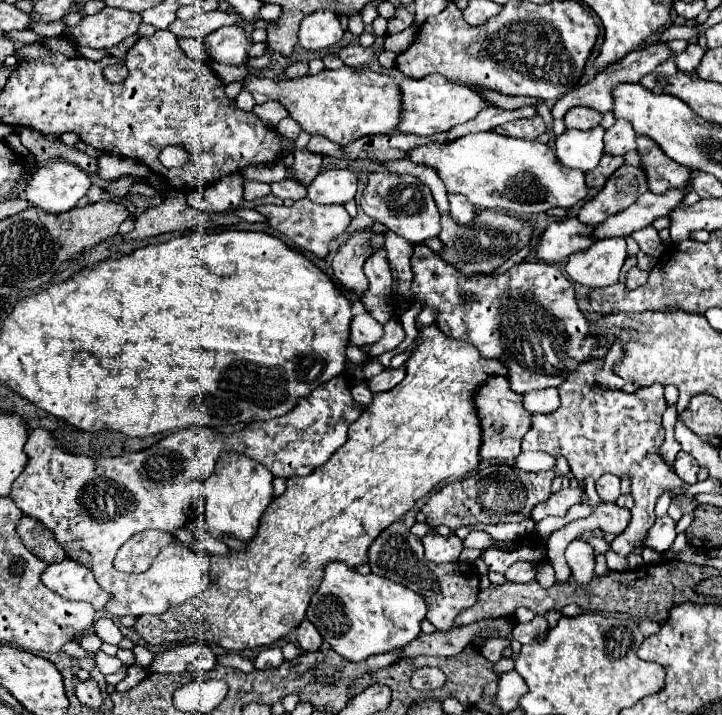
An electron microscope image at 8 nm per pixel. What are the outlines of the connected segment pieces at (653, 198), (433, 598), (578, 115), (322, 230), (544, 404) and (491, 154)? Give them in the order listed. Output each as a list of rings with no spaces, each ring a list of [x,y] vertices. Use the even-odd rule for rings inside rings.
[[[671,189],[663,195],[655,195],[651,191],[639,195],[639,199],[619,215],[611,215],[605,223],[595,227],[595,237],[627,237],[633,231],[639,231],[651,225],[659,217],[667,217],[687,195],[687,189]]]
[[[401,521],[391,523],[387,529],[379,533],[379,537],[371,543],[369,547],[369,567],[371,573],[387,577],[397,583],[405,583],[411,591],[419,593],[425,603],[427,603],[427,615],[437,631],[451,631],[453,629],[453,619],[471,607],[477,601],[479,595],[479,573],[473,563],[433,563],[423,557],[421,549],[421,539],[413,535]],[[421,563],[425,567],[421,567]]]
[[[573,107],[573,109],[569,109],[565,113],[563,121],[565,121],[567,129],[583,129],[583,131],[587,131],[587,129],[601,123],[601,113],[591,111],[589,107]]]
[[[307,197],[295,201],[295,205],[291,205],[291,207],[285,207],[285,205],[281,205],[281,207],[275,207],[275,205],[259,205],[255,209],[269,221],[269,225],[275,231],[287,235],[301,249],[307,249],[307,251],[315,253],[317,257],[327,257],[327,253],[329,253],[327,251],[327,243],[333,237],[337,237],[339,233],[343,233],[347,229],[349,221],[351,221],[351,217],[349,217],[349,213],[345,211],[343,205],[315,205]]]
[[[555,387],[543,389],[543,391],[529,391],[523,395],[523,405],[529,413],[551,413],[559,407],[559,391]]]
[[[497,133],[465,135],[447,145],[425,145],[409,151],[419,165],[431,165],[447,185],[447,193],[465,195],[475,207],[533,217],[553,207],[573,207],[587,195],[583,171],[561,167],[553,149],[539,141],[503,137]]]

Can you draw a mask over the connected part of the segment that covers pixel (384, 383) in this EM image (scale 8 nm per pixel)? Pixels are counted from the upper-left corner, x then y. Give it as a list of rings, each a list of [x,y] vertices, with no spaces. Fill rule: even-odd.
[[[385,369],[383,373],[367,379],[367,387],[371,389],[371,393],[383,393],[393,389],[395,385],[399,385],[399,381],[405,377],[405,369]]]

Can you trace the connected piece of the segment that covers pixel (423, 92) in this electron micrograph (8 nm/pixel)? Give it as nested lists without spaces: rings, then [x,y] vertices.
[[[427,75],[423,79],[407,79],[403,77],[399,83],[403,107],[401,121],[397,123],[393,133],[413,133],[413,135],[435,135],[449,131],[451,127],[473,119],[481,109],[489,107],[485,99],[471,87],[453,83],[443,75]]]

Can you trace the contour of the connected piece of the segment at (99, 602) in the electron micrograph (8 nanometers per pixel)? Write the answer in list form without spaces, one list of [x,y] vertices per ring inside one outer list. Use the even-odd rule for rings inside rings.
[[[63,559],[61,563],[49,565],[41,573],[41,581],[53,593],[57,593],[65,599],[85,601],[85,603],[93,605],[95,611],[103,609],[105,603],[111,599],[111,595],[99,587],[93,573],[85,565],[81,565],[73,559]]]

